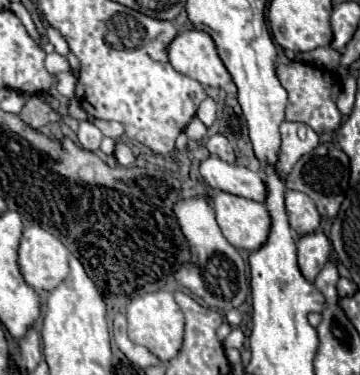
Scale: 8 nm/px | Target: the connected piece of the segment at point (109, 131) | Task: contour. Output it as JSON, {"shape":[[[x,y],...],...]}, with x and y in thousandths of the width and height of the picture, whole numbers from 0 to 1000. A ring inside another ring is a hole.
{"shape":[[[258,323],[281,355],[292,365],[308,365],[308,371],[336,371],[342,365],[342,333],[325,328],[325,323]]]}

